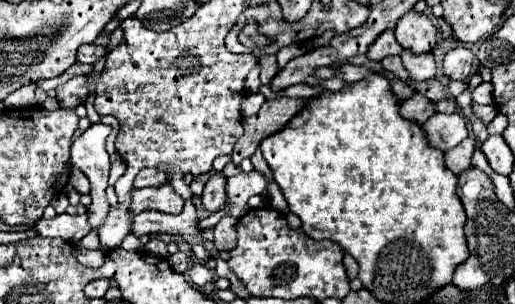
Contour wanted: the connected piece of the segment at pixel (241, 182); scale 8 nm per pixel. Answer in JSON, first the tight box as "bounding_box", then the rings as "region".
{"bounding_box":[226,170,268,218],"region":[[[252,170],[252,172],[242,172],[238,176],[232,176],[228,178],[228,184],[226,184],[226,194],[228,194],[228,200],[232,204],[230,212],[232,216],[240,218],[242,216],[242,210],[248,210],[246,208],[246,202],[250,196],[254,194],[264,194],[268,188],[268,180],[266,176],[262,176],[260,172]]]}

